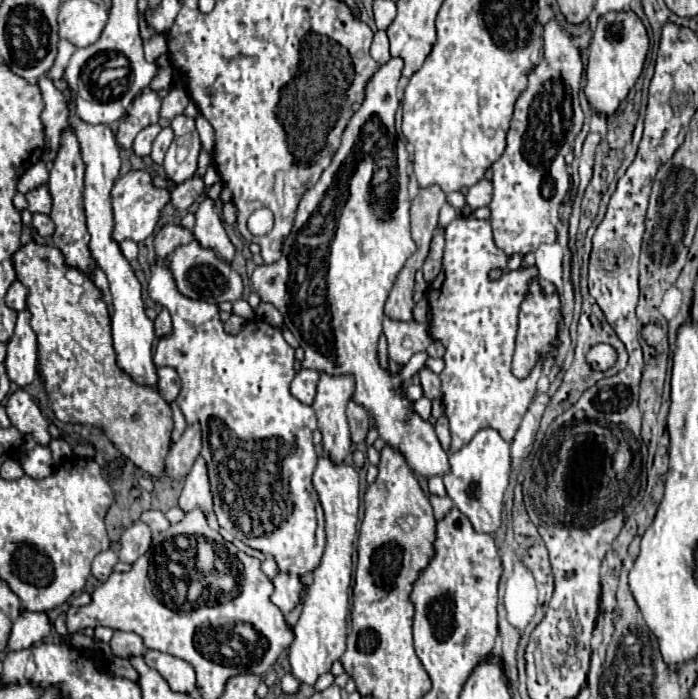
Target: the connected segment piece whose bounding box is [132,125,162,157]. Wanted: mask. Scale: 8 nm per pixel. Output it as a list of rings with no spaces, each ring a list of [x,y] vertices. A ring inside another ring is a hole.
[[[148,125],[148,127],[144,127],[144,129],[136,135],[136,139],[134,139],[134,145],[132,145],[134,153],[140,155],[140,157],[148,157],[148,155],[150,155],[152,141],[154,141],[156,135],[160,133],[160,129],[162,129],[160,125]]]

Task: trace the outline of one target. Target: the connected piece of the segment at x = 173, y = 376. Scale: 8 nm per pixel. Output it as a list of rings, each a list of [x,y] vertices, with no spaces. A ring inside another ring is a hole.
[[[160,367],[158,369],[158,393],[172,403],[178,393],[180,393],[180,383],[178,383],[178,373],[172,367]]]

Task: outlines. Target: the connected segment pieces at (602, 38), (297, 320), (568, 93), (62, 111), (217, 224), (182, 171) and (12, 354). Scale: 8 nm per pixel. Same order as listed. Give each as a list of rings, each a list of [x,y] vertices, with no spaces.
[[[610,11],[598,19],[596,31],[588,47],[588,67],[586,67],[586,87],[590,107],[600,115],[612,115],[620,103],[626,99],[628,91],[634,87],[642,73],[646,53],[648,53],[648,33],[644,23],[632,11]]]
[[[390,59],[386,65],[378,67],[378,71],[372,75],[370,83],[366,85],[366,99],[362,103],[362,107],[352,115],[346,131],[344,131],[344,137],[342,137],[342,145],[340,149],[336,151],[330,167],[322,173],[322,177],[318,179],[318,183],[302,197],[300,205],[298,205],[298,211],[296,211],[296,221],[294,221],[294,227],[292,227],[292,233],[288,235],[286,243],[284,243],[284,249],[282,249],[282,257],[280,261],[272,263],[272,265],[260,265],[254,269],[252,273],[252,285],[256,289],[256,293],[260,295],[262,301],[268,301],[272,303],[284,317],[284,323],[286,327],[294,333],[294,337],[298,339],[300,347],[304,349],[304,361],[302,361],[302,367],[304,369],[314,369],[318,373],[326,373],[326,375],[352,375],[354,381],[356,381],[356,391],[354,391],[354,401],[358,405],[362,405],[372,417],[374,417],[374,423],[376,423],[376,429],[378,429],[378,435],[380,439],[384,439],[386,445],[390,445],[392,449],[396,449],[398,453],[404,455],[406,463],[410,465],[412,473],[414,475],[422,475],[426,479],[438,475],[438,477],[444,477],[446,471],[450,471],[450,463],[448,463],[448,453],[442,449],[438,437],[436,437],[436,431],[434,431],[434,425],[430,421],[424,421],[412,407],[412,401],[408,401],[406,393],[404,393],[404,383],[408,379],[412,379],[426,363],[428,359],[428,353],[422,351],[418,355],[414,355],[412,363],[406,363],[404,367],[400,367],[398,373],[392,373],[384,367],[380,367],[378,363],[378,337],[382,333],[382,319],[384,319],[384,303],[390,295],[390,289],[396,281],[396,275],[400,273],[400,269],[404,267],[406,259],[416,251],[416,245],[410,237],[410,217],[408,217],[408,209],[410,209],[410,197],[408,197],[408,169],[410,169],[410,155],[404,147],[402,141],[398,141],[398,135],[396,135],[396,129],[394,129],[394,113],[400,105],[400,99],[396,95],[396,89],[398,89],[398,79],[402,75],[402,59]]]
[[[556,21],[546,23],[544,59],[528,75],[528,87],[516,101],[506,151],[491,166],[494,197],[490,203],[490,223],[494,229],[494,243],[508,257],[514,253],[526,255],[536,251],[542,243],[556,241],[556,223],[560,221],[558,209],[570,189],[566,155],[572,151],[584,119],[578,101],[582,71],[580,51],[572,43],[572,37],[564,33]]]
[[[48,77],[40,79],[40,91],[44,97],[44,111],[42,111],[42,123],[44,123],[44,131],[46,131],[46,141],[48,147],[52,151],[58,151],[60,147],[60,135],[68,129],[72,129],[70,125],[70,111],[68,111],[68,103],[62,91],[58,91],[58,87],[54,87],[54,83]]]
[[[210,197],[200,203],[200,207],[196,211],[196,225],[194,225],[192,233],[194,233],[196,241],[200,243],[200,247],[212,249],[222,261],[232,263],[232,259],[236,255],[236,247],[228,239],[224,223]]]
[[[180,115],[172,121],[170,127],[174,131],[174,141],[166,151],[162,167],[168,179],[172,179],[174,183],[184,183],[196,171],[198,153],[200,153],[200,137],[194,127],[194,119],[190,117]]]
[[[22,311],[16,319],[16,329],[12,339],[8,341],[6,351],[6,373],[10,381],[14,381],[18,387],[26,387],[34,381],[38,373],[38,343],[36,335],[30,327],[30,313]]]

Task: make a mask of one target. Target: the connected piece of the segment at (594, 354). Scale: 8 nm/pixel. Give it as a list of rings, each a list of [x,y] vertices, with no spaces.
[[[600,343],[600,345],[594,345],[588,351],[586,361],[590,363],[590,367],[594,371],[606,371],[616,363],[616,351],[614,351],[614,347],[610,347],[606,343]]]

